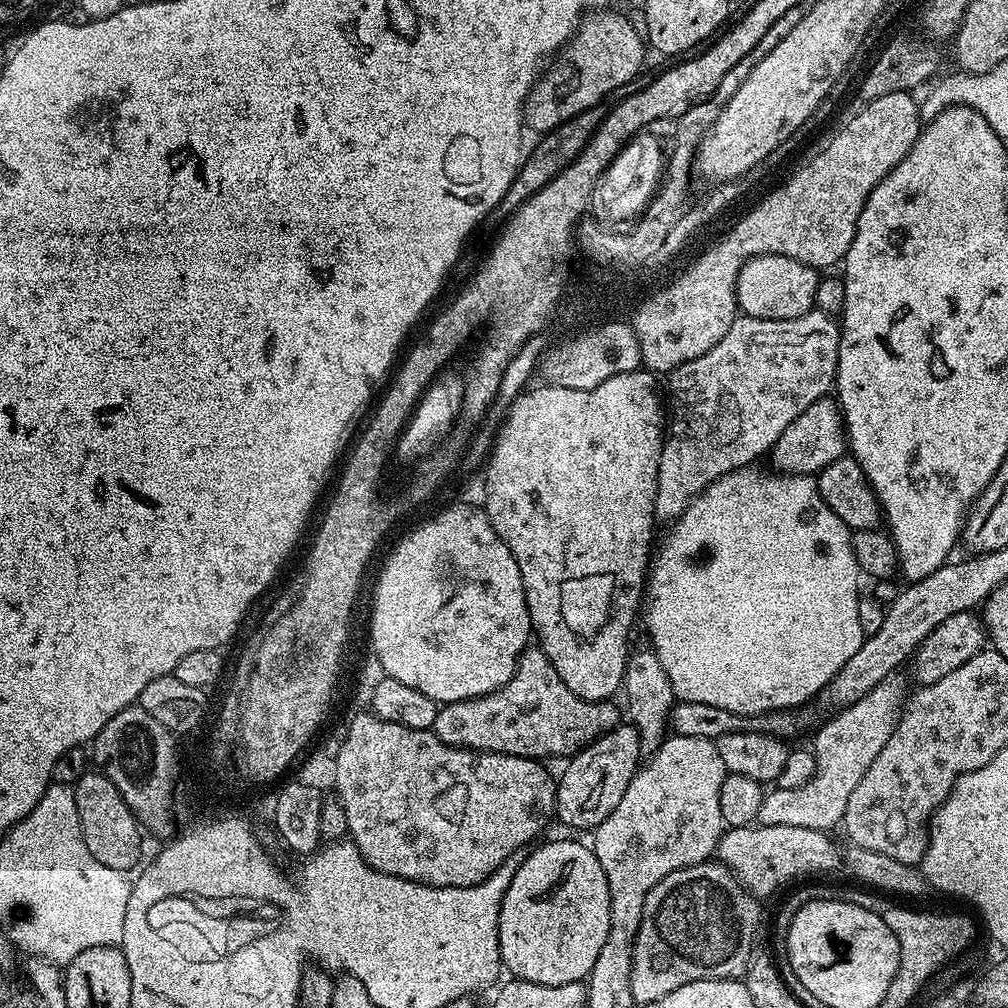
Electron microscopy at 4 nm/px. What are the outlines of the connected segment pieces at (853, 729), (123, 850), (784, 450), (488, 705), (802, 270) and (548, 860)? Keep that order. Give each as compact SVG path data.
M889 678L877 684L858 701L829 715L825 719L828 721L815 729L816 741L810 744L811 751L816 753L814 778L806 782L806 786L794 786L794 790L773 787L765 795L762 810L758 810L759 823L766 826L806 826L810 830L828 832L843 821L850 794L854 794L858 782L862 782L862 774L870 770L870 762L878 758L882 746L886 746L886 738L890 738L894 726L900 721L906 692L904 696L904 684L896 679Z
M89 770L74 785L74 802L78 806L82 838L86 842L86 847L90 849L90 854L94 854L94 858L98 858L102 866L110 866L110 870L131 873L131 868L135 869L141 863L142 828L130 806L126 806L122 794L118 794L118 786L114 786L114 782L110 782L110 778L103 776L99 770Z
M825 398L802 410L802 414L798 414L798 418L794 418L794 422L782 430L778 442L774 442L770 459L777 473L812 476L845 455L847 447L848 433L844 430L844 415L840 412L839 403L835 399Z
M529 646L520 656L520 661L516 663L516 672L504 688L479 698L443 705L436 713L431 731L450 746L473 748L475 752L505 752L511 756L529 758L544 758L544 755L568 758L621 723L621 709L619 712L614 705L615 703L606 700L578 698L560 681L558 670L554 670L550 658L546 658L540 647Z
M752 256L736 276L736 306L745 316L759 320L789 320L816 308L816 291L821 273L789 256Z
M552 840L549 844L544 844L541 848L533 847L525 855L522 866L514 874L514 880L506 890L502 898L502 906L498 914L498 946L500 947L500 963L506 969L509 977L534 982L542 986L562 986L566 982L587 981L592 973L594 962L598 962L598 954L602 950L602 945L606 942L606 934L610 934L610 890L606 882L606 874L598 862L595 851L584 844L579 844L576 840Z

